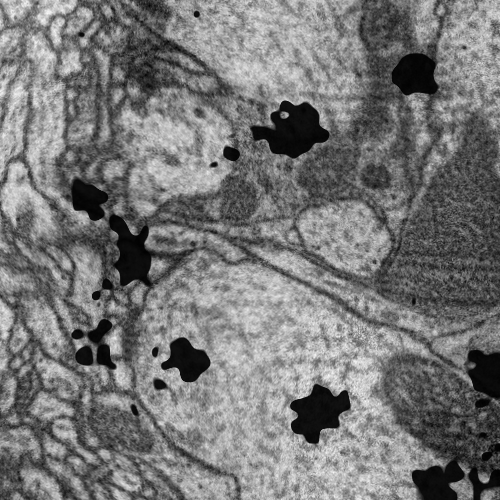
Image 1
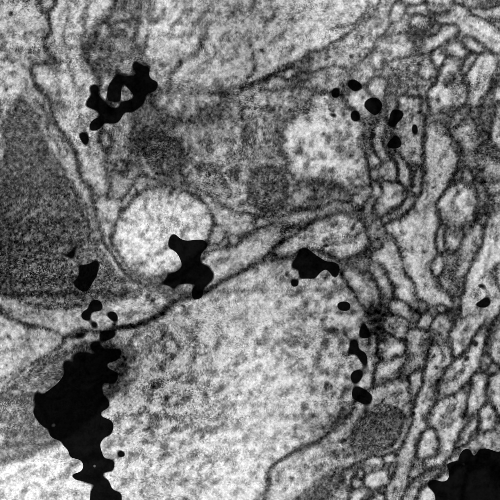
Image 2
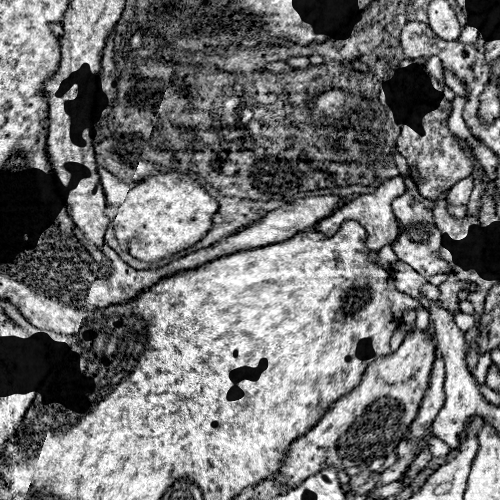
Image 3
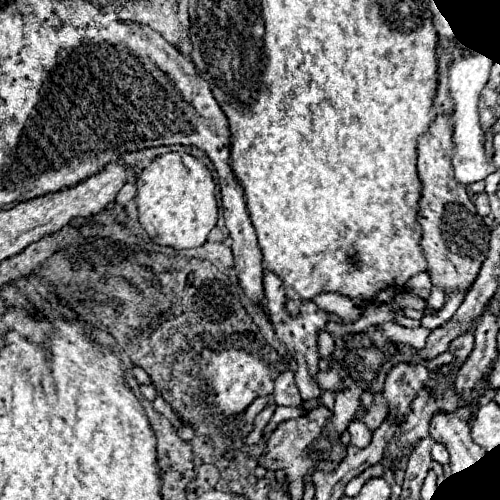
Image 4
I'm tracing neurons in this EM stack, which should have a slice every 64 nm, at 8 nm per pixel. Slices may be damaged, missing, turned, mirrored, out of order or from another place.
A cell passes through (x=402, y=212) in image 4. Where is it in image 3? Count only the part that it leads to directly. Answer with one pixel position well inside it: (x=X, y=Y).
(x=147, y=419)

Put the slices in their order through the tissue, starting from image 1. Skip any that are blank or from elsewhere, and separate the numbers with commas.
1, 2, 4, 3

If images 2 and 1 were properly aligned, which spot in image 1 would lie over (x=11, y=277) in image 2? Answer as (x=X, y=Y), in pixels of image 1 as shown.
(x=488, y=286)

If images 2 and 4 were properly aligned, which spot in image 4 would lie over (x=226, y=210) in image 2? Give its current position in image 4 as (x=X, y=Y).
(x=205, y=258)

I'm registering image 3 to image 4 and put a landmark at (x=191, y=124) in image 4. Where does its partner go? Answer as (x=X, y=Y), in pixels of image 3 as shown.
(x=114, y=273)

